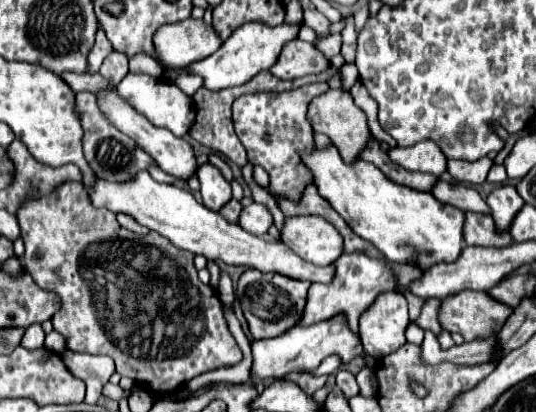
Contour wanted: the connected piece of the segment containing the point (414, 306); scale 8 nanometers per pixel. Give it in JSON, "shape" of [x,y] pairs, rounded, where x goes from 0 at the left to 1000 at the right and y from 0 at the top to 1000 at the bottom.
{"shape":[[[756,716],[756,726],[763,726],[763,769],[767,769],[767,784],[774,784],[797,726],[778,726],[778,716]]]}

